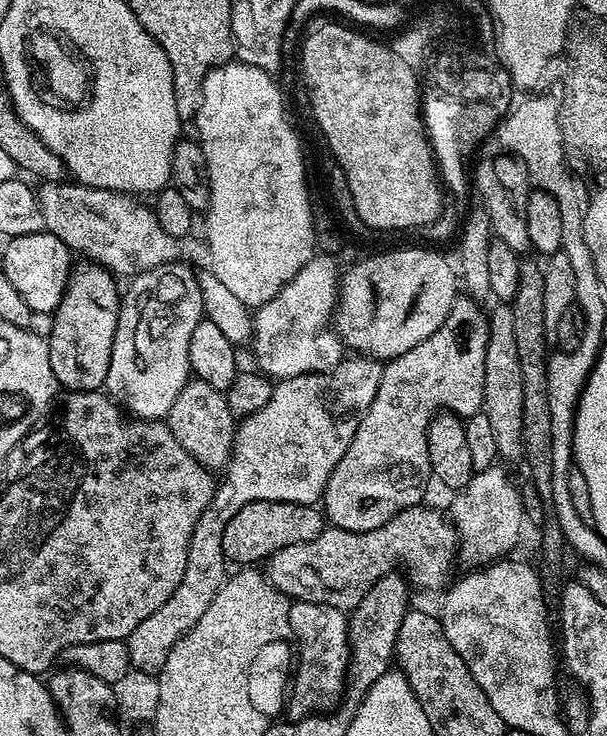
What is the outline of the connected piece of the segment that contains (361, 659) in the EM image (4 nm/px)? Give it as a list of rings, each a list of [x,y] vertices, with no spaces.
[[[396,570],[387,572],[377,584],[370,586],[370,590],[366,590],[362,602],[358,602],[358,606],[352,609],[348,616],[349,681],[346,685],[346,700],[349,700],[349,705],[359,704],[360,699],[370,690],[370,686],[374,686],[374,682],[378,682],[378,678],[382,678],[382,674],[386,674],[393,667],[398,630],[402,626],[402,618],[410,611],[410,604],[408,604],[410,585],[407,579],[401,573],[399,576],[398,573],[399,571]]]

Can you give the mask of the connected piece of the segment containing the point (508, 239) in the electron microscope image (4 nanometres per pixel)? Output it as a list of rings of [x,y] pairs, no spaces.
[[[508,154],[492,156],[480,161],[472,170],[472,184],[480,197],[484,198],[482,206],[491,218],[493,235],[508,244],[517,254],[531,249],[529,232],[526,230],[526,202],[532,190],[527,166],[523,161]]]

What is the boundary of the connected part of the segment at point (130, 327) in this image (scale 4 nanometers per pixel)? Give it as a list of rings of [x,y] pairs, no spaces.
[[[179,259],[172,260],[168,264],[159,264],[145,272],[139,272],[137,276],[131,277],[128,293],[123,293],[120,301],[120,317],[116,323],[116,333],[112,342],[112,353],[110,354],[110,370],[107,378],[104,379],[104,388],[107,395],[115,400],[121,408],[127,410],[131,415],[141,420],[164,420],[168,415],[170,406],[174,404],[174,398],[178,396],[178,390],[188,383],[190,379],[190,334],[194,334],[194,326],[205,319],[204,307],[202,306],[202,290],[200,289],[199,275],[188,264],[180,264]]]

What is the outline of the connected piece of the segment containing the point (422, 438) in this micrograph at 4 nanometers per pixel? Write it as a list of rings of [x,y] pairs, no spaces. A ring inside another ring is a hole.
[[[467,294],[457,295],[446,322],[442,322],[442,326],[438,326],[438,330],[434,330],[426,342],[418,342],[414,350],[406,350],[406,354],[384,364],[384,373],[378,382],[378,394],[374,394],[370,410],[362,414],[354,442],[350,442],[346,454],[342,454],[342,462],[334,466],[324,488],[322,511],[331,527],[351,532],[374,530],[390,522],[390,518],[402,510],[425,499],[423,496],[428,488],[428,480],[433,479],[428,453],[428,427],[433,416],[443,410],[467,418],[477,415],[484,406],[488,316],[480,313],[476,304],[479,303]]]

